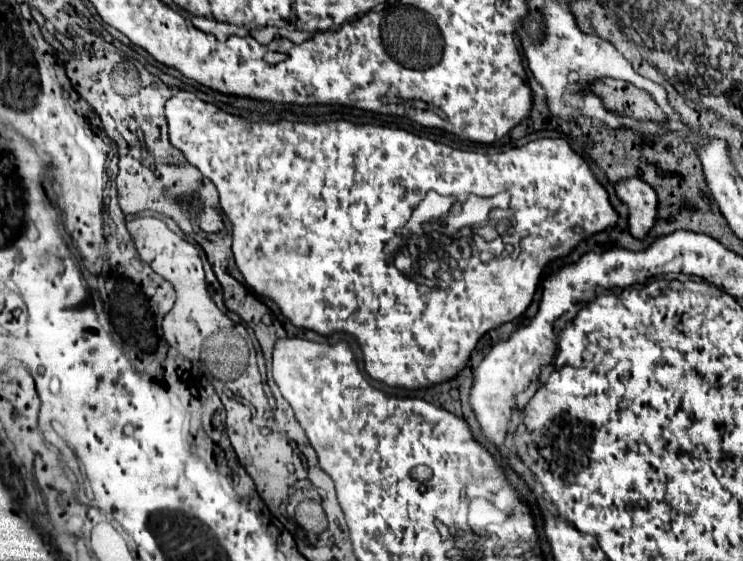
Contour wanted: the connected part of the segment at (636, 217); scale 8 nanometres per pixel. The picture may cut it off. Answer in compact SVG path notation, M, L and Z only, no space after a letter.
M629 178L617 184L617 196L629 208L629 230L635 238L643 240L657 220L657 194L655 190L639 180Z

